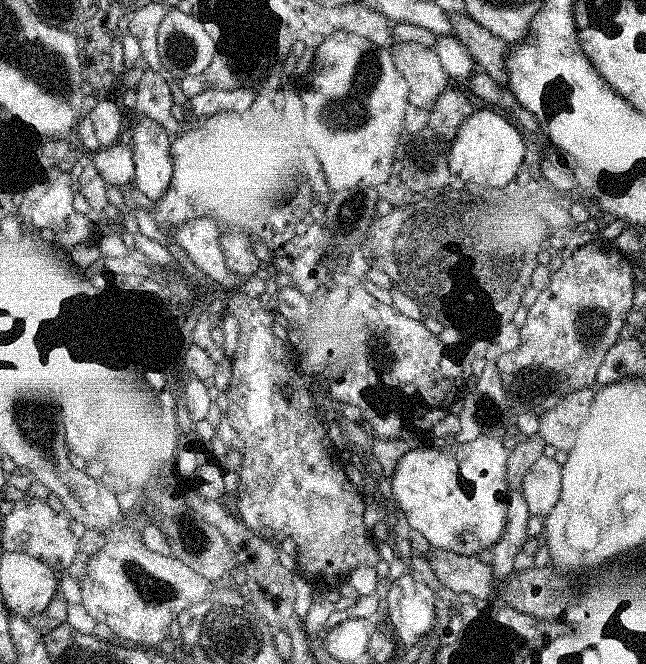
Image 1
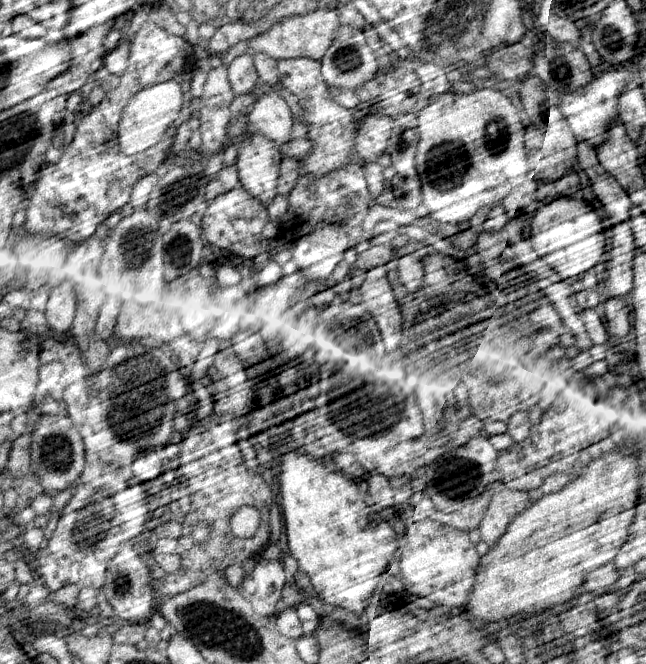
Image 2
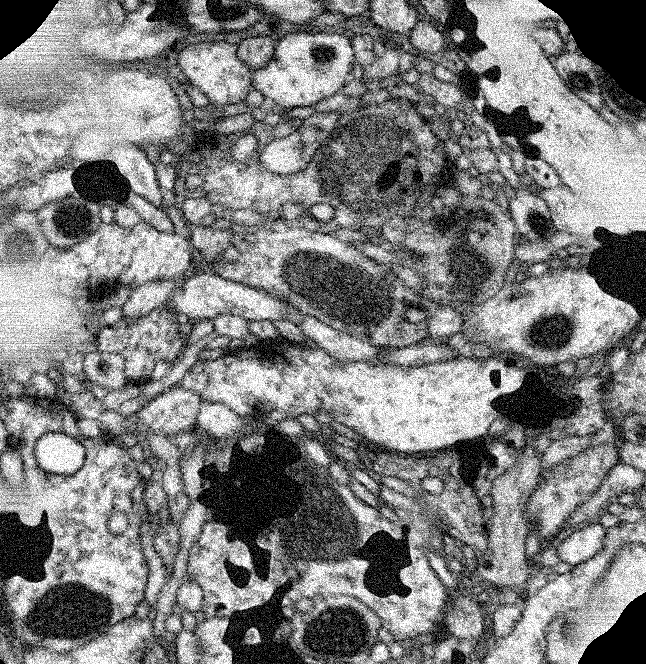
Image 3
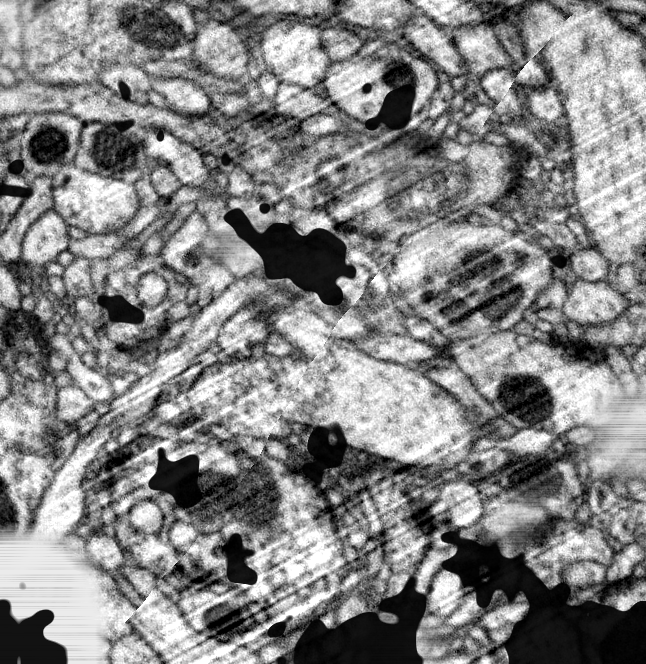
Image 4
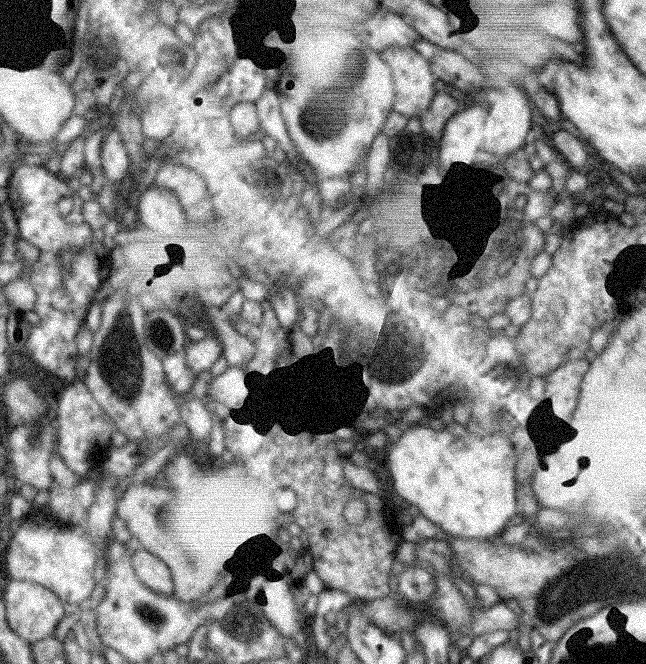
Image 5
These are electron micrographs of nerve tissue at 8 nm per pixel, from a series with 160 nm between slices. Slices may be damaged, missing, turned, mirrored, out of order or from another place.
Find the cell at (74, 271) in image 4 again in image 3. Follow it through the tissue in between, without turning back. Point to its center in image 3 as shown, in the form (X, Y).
(110, 369)

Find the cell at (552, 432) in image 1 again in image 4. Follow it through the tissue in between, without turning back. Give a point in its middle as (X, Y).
(595, 304)

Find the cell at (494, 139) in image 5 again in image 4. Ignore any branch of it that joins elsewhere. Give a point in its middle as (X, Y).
(384, 86)

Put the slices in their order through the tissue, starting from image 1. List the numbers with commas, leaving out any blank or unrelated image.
1, 5, 2, 3, 4

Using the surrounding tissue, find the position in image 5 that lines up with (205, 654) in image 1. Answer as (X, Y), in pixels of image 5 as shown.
(222, 648)

